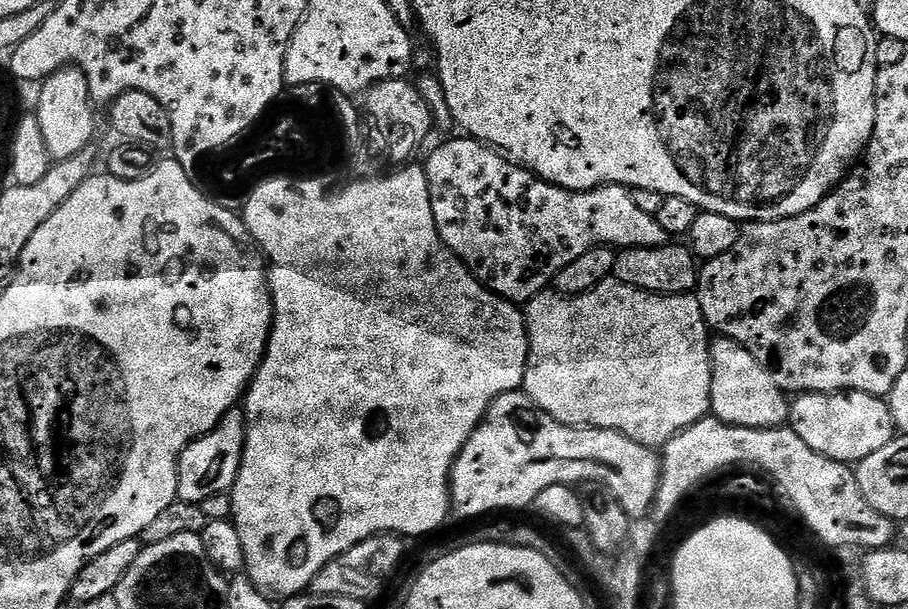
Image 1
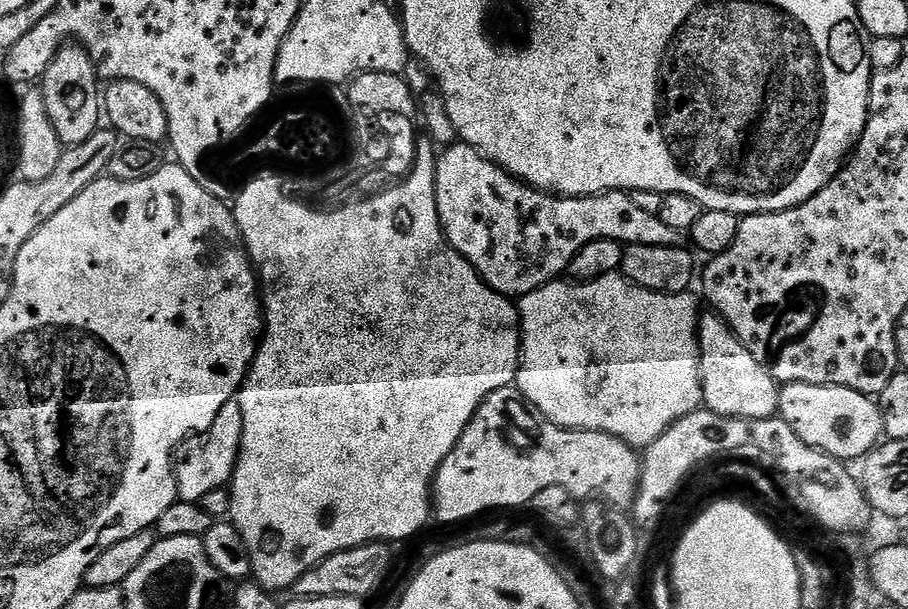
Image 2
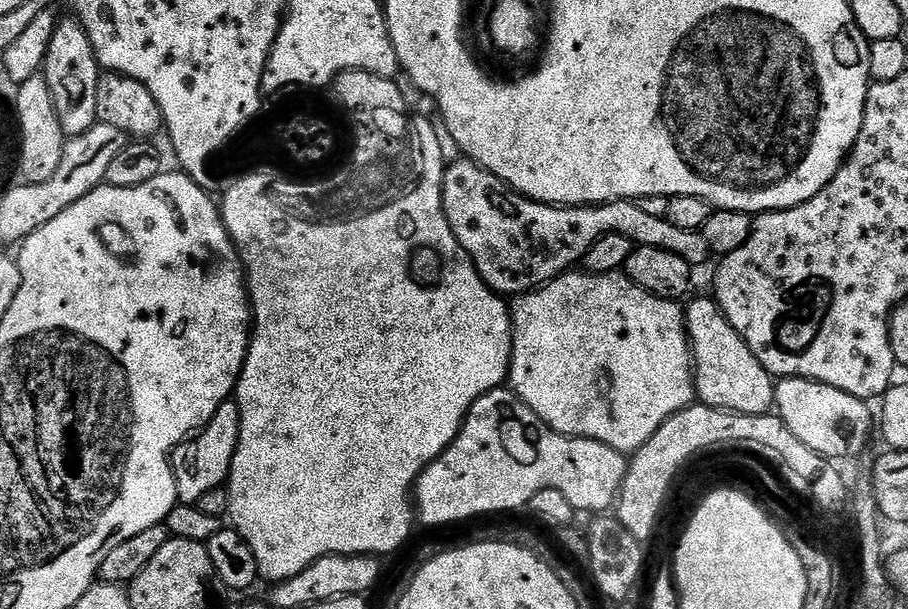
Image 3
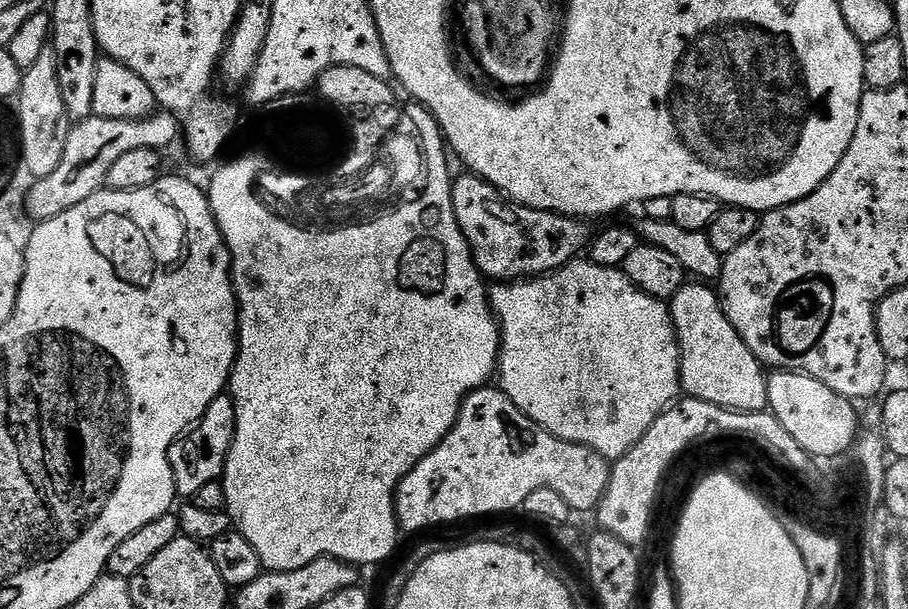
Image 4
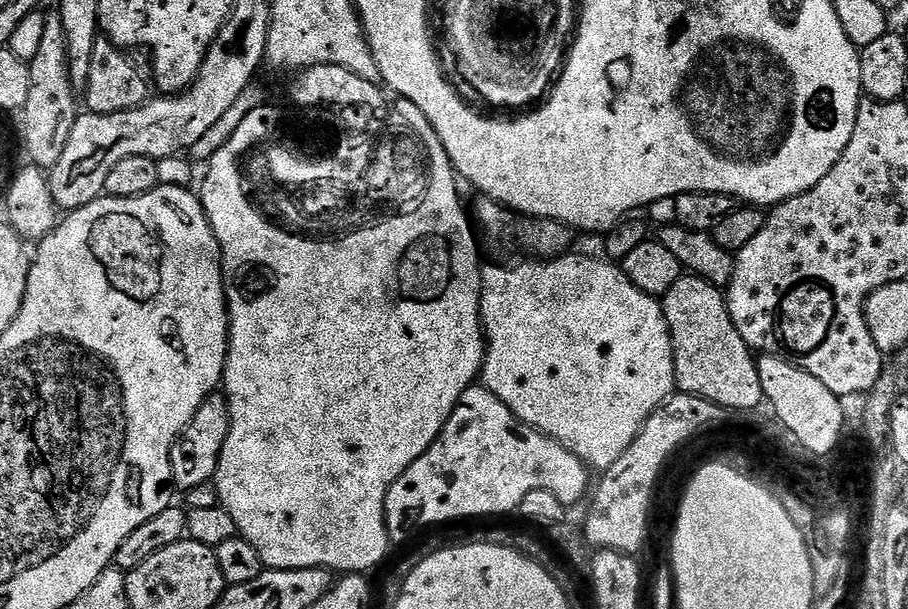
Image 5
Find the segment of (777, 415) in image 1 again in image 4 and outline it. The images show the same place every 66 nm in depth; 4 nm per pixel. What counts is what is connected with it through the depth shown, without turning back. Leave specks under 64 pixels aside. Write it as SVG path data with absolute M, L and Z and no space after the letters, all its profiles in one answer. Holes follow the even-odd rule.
M686 282L670 301L672 321L676 327L676 337L680 343L680 386L688 396L702 402L714 402L714 406L729 408L735 412L762 412L768 408L768 376L765 365L742 342L738 330L730 326L730 318L720 305L720 297L715 287L704 282Z

